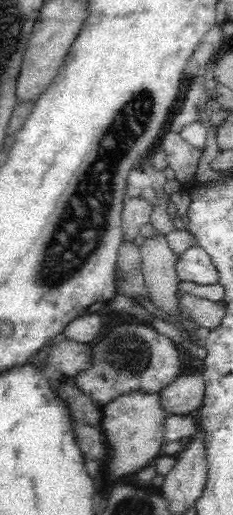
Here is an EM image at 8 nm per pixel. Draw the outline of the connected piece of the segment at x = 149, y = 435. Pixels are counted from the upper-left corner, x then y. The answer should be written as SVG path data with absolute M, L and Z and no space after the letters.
M133 387L126 394L114 398L101 409L100 429L104 430L108 460L106 474L108 476L126 476L139 472L151 464L162 452L165 420L170 414L160 406L159 393L146 394Z

